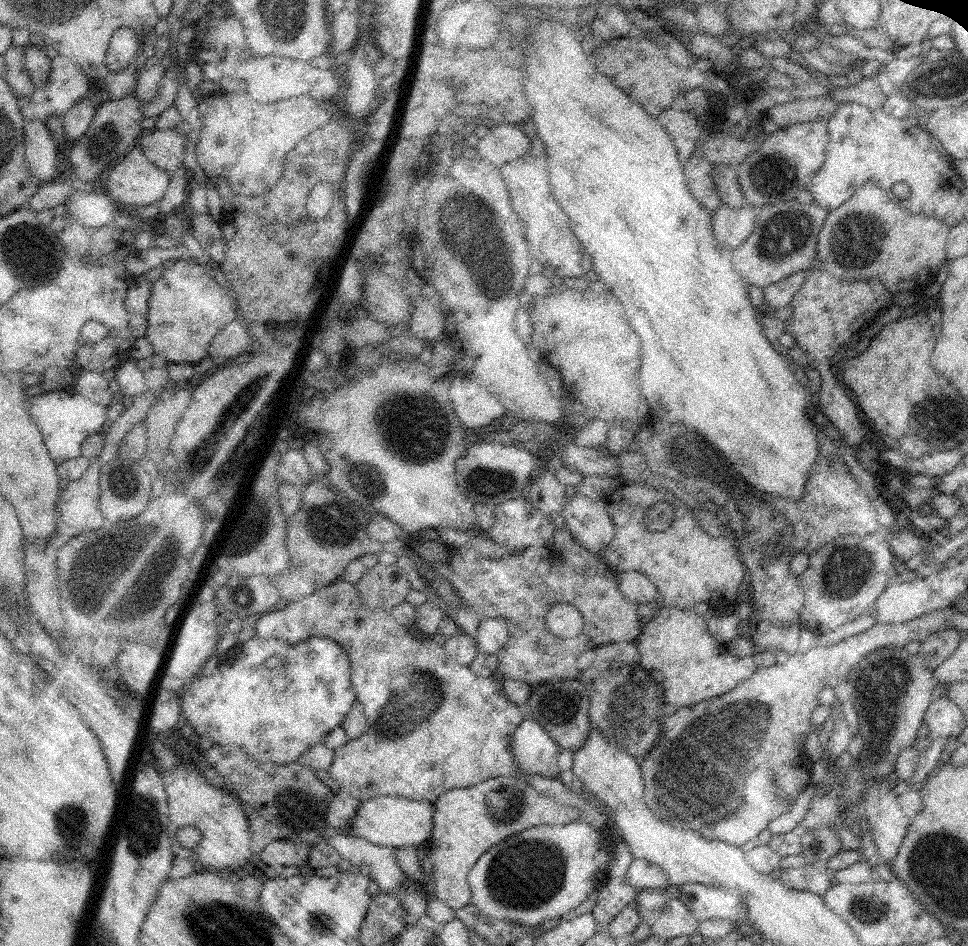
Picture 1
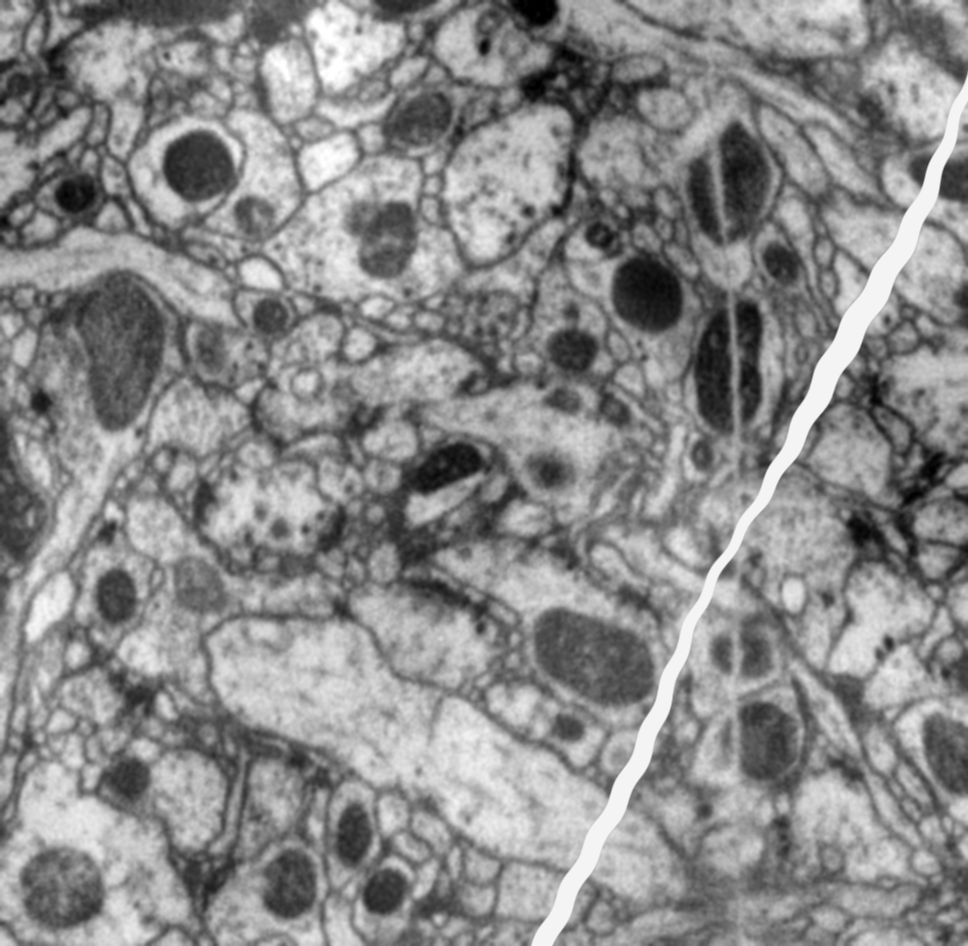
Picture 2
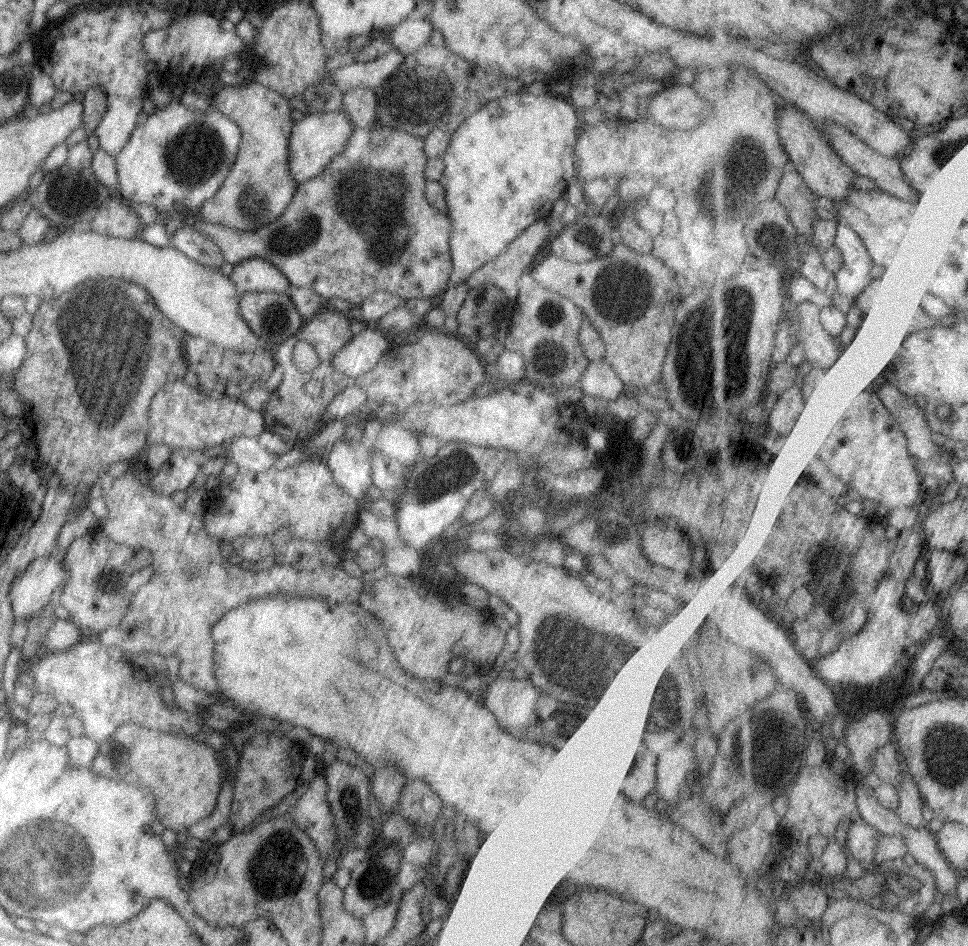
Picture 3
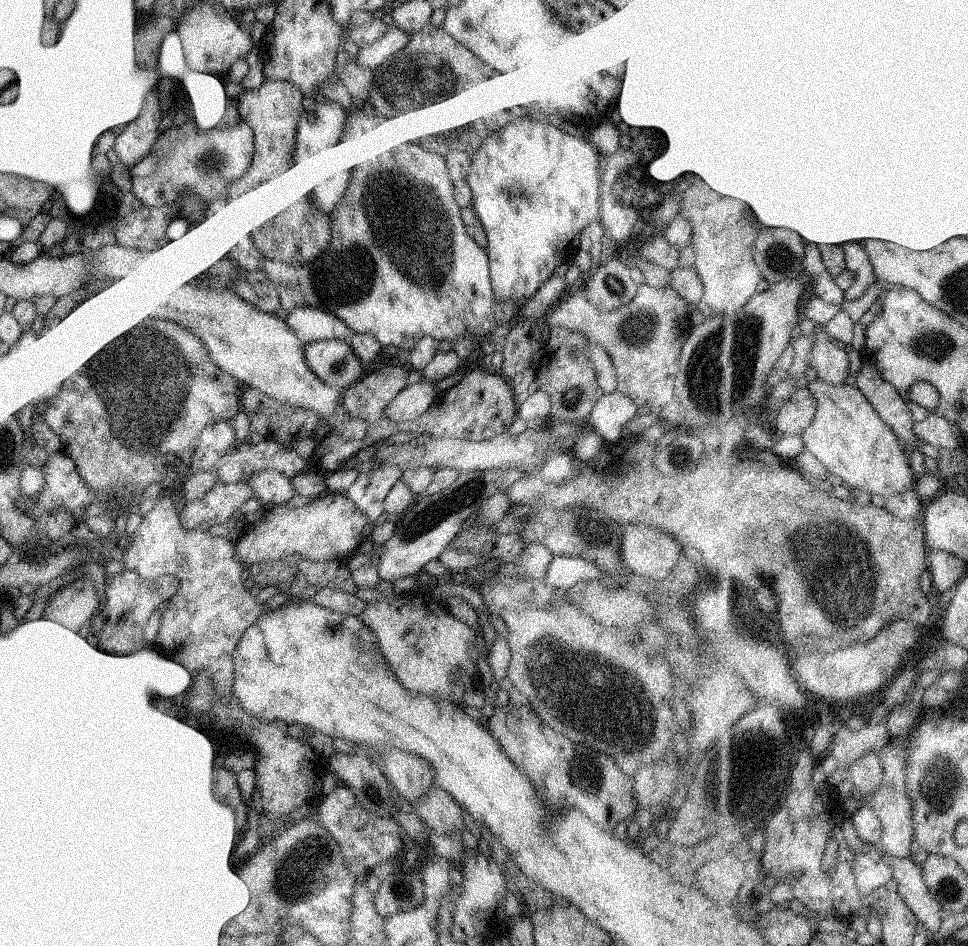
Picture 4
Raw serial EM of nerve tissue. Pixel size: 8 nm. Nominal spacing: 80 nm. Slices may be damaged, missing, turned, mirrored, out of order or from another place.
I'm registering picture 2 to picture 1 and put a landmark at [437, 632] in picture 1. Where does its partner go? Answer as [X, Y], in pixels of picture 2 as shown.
[408, 312]

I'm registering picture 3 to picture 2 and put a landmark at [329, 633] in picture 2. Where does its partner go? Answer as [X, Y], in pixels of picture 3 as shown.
[341, 624]

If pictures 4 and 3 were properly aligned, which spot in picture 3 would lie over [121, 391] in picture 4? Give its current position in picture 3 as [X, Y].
[85, 352]

